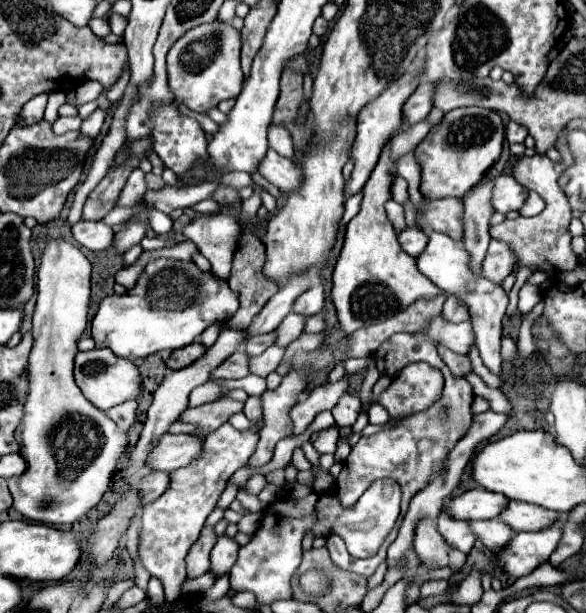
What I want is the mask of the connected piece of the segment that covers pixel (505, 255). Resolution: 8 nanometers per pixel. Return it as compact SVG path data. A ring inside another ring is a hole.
M490 241L486 259L482 263L482 275L490 281L502 283L504 277L508 277L512 273L512 253L508 251L508 247L500 245L500 241Z

